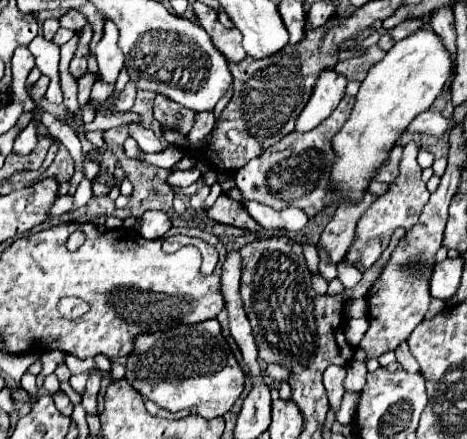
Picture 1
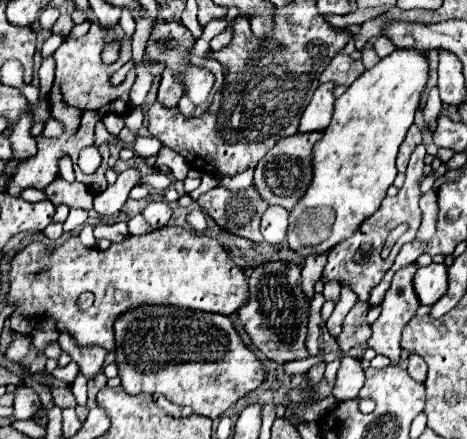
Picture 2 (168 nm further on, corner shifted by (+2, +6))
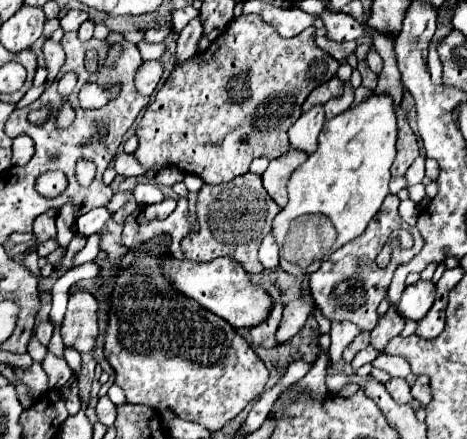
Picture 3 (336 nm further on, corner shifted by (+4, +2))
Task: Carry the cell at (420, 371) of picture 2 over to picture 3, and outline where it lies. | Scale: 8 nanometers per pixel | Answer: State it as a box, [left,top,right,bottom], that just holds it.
[411,376,431,408]

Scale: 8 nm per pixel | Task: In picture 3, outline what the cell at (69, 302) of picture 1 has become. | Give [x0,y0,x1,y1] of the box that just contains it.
[61,290,97,354]

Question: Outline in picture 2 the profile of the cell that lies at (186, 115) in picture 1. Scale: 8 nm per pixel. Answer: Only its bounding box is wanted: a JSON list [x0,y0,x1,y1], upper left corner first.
[157,70,183,108]

